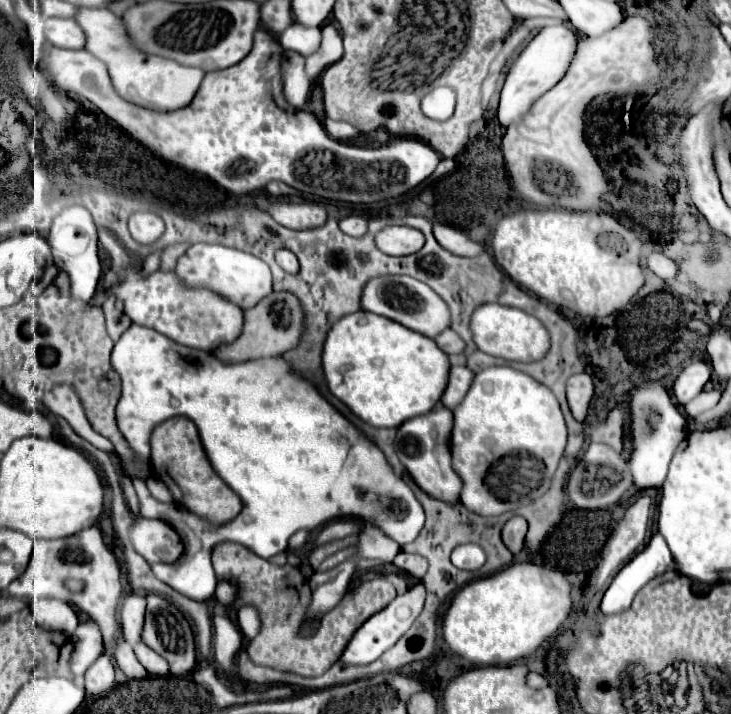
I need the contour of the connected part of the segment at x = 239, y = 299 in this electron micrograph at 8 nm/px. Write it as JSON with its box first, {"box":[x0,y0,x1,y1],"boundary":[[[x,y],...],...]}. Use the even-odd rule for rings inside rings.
{"box":[175,244,271,308],"boundary":[[[193,244],[187,248],[187,252],[179,258],[175,272],[183,276],[189,284],[199,284],[201,288],[211,288],[213,292],[219,292],[221,296],[227,296],[227,300],[235,300],[241,308],[251,308],[255,300],[261,300],[271,292],[271,272],[263,260],[257,256],[221,246],[221,244]]]}

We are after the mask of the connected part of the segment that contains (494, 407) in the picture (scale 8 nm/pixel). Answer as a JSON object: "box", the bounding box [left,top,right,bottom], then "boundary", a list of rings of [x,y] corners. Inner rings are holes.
{"box":[453,366,567,516],"boundary":[[[491,366],[475,374],[467,396],[453,410],[453,416],[453,470],[463,480],[459,498],[463,504],[467,504],[467,508],[483,516],[499,516],[503,512],[521,508],[547,492],[567,444],[567,426],[559,402],[547,386],[509,366]]]}

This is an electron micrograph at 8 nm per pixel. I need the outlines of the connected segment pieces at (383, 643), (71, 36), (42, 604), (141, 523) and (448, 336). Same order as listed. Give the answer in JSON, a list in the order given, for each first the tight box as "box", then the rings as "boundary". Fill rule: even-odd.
[{"box":[341,584,425,666],"boundary":[[[419,584],[419,586],[413,586],[409,588],[407,594],[403,596],[397,596],[387,608],[383,608],[381,612],[373,614],[351,638],[351,642],[347,644],[343,656],[341,656],[341,662],[343,664],[349,664],[349,666],[367,666],[371,662],[375,662],[385,650],[389,650],[409,628],[411,624],[415,622],[415,618],[419,616],[419,612],[423,610],[423,602],[425,602],[425,586]]]},{"box":[45,18,85,48],"boundary":[[[47,18],[45,20],[45,36],[51,44],[59,48],[83,48],[85,36],[79,24],[73,18]]]},{"box":[31,600,79,636],"boundary":[[[37,600],[35,604],[31,604],[31,610],[35,622],[43,630],[65,632],[71,636],[79,624],[73,608],[69,604],[63,604],[61,600]]]},{"box":[129,518,183,562],"boundary":[[[133,518],[129,526],[129,540],[137,554],[151,562],[175,562],[183,552],[179,534],[163,520]]]},{"box":[435,330,465,354],"boundary":[[[443,330],[439,336],[435,336],[435,344],[445,352],[445,354],[459,354],[465,348],[465,342],[451,330]]]}]

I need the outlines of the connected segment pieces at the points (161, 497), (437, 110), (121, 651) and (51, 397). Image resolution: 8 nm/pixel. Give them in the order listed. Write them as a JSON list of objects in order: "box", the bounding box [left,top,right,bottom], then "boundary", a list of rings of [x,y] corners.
[{"box":[145,478,173,502],"boundary":[[[147,478],[145,482],[147,482],[147,488],[149,488],[149,492],[151,492],[151,496],[153,496],[155,500],[159,500],[159,502],[171,502],[171,500],[173,500],[171,494],[169,494],[169,490],[167,490],[167,486],[165,486],[161,480],[157,480],[157,478]]]},{"box":[421,86,455,120],"boundary":[[[439,86],[421,100],[421,110],[425,116],[433,120],[447,120],[451,116],[453,102],[455,102],[455,90],[449,86]]]},{"box":[113,638,147,678],"boundary":[[[119,638],[119,640],[115,642],[113,658],[115,658],[117,666],[125,672],[127,678],[143,678],[143,676],[147,676],[147,670],[139,664],[139,660],[137,660],[135,654],[133,654],[131,644],[129,644],[125,638]]]},{"box":[42,386,113,452],"boundary":[[[57,386],[47,393],[43,391],[42,402],[53,415],[65,418],[74,431],[82,438],[89,440],[93,446],[105,452],[113,452],[111,442],[99,436],[97,432],[93,432],[79,398],[69,386]]]}]

